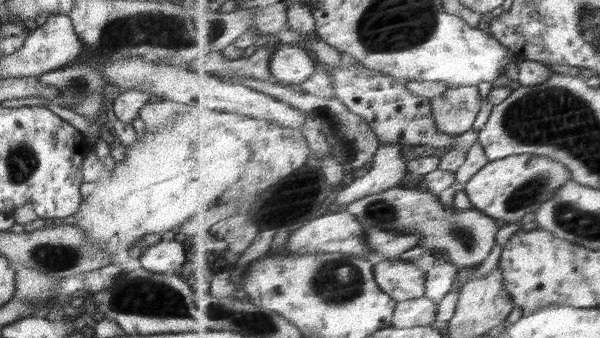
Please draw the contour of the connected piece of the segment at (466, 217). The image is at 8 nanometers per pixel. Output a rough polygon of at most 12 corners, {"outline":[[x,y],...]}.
{"outline":[[393,187],[346,206],[365,228],[421,237],[475,269],[500,220],[447,208],[431,191]]}

